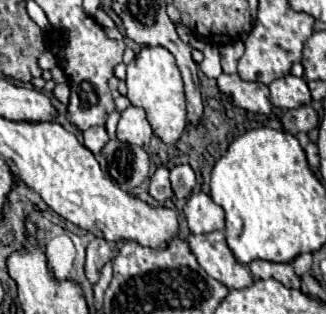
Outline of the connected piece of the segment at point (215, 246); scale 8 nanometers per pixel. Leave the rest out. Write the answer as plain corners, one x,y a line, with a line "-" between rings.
209,232
203,236
189,236
187,238
191,250
197,256
199,266
213,276
215,280
223,282
227,288
247,288
255,280
247,266
239,264
225,242
223,232

